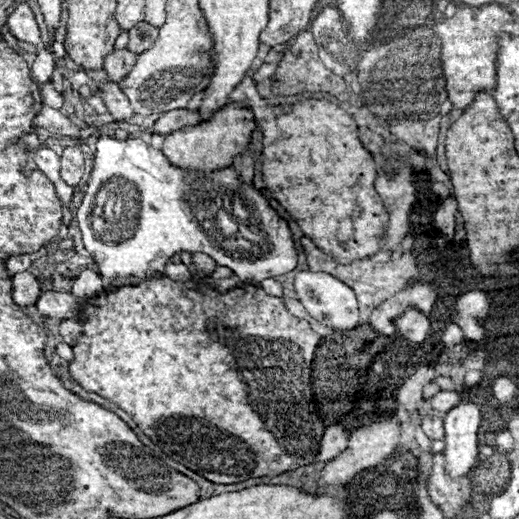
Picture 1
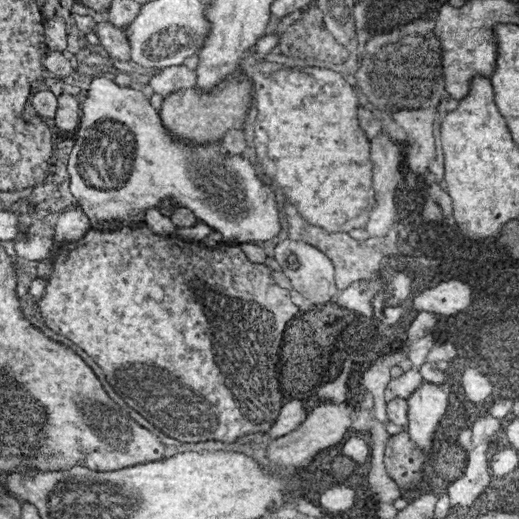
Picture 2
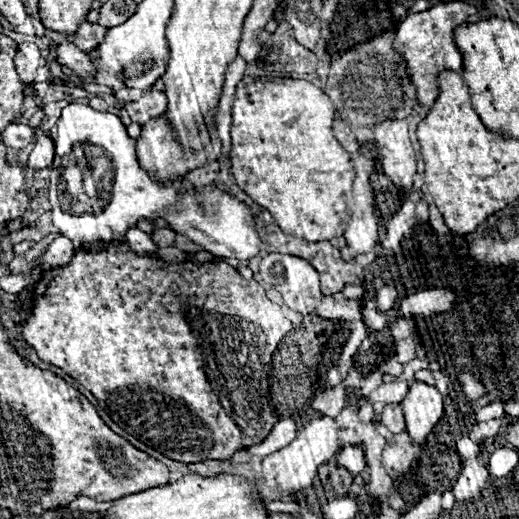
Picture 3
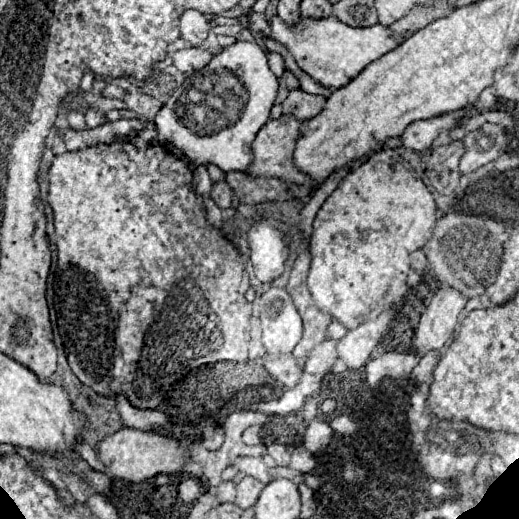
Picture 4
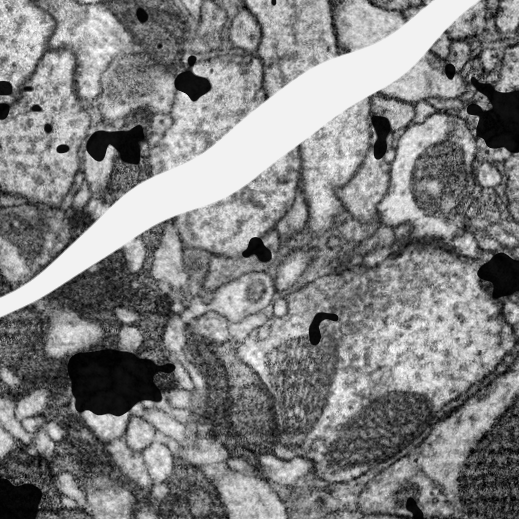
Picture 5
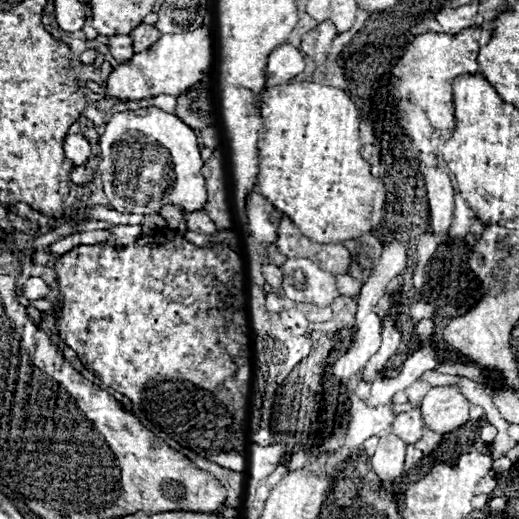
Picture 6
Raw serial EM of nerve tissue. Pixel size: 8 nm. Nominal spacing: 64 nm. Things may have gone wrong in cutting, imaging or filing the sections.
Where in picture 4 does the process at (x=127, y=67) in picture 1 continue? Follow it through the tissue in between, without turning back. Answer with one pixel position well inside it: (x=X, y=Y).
(x=318, y=6)

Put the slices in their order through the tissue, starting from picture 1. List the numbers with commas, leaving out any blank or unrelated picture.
1, 2, 3, 4, 5, 6

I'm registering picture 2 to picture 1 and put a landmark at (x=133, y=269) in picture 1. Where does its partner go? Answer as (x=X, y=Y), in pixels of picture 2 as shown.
(x=119, y=218)

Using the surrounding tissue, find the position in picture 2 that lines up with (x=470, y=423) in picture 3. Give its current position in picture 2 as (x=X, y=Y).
(x=471, y=422)

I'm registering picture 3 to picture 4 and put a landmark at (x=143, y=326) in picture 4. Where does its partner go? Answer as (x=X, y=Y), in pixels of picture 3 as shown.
(x=199, y=380)

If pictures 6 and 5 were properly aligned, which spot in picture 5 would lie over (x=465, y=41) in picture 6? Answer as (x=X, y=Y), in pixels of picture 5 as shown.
(x=69, y=12)

